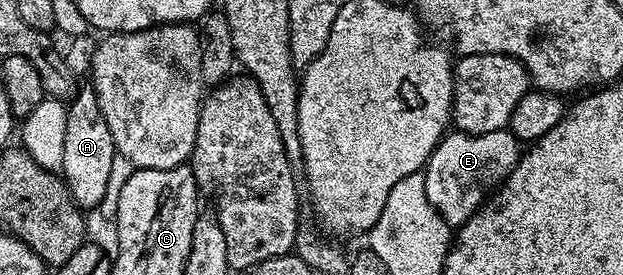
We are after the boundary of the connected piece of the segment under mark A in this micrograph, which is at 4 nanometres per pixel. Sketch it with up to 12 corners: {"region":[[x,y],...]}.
{"region":[[94,88],[67,105],[62,180],[75,204],[105,199],[117,156]]}

